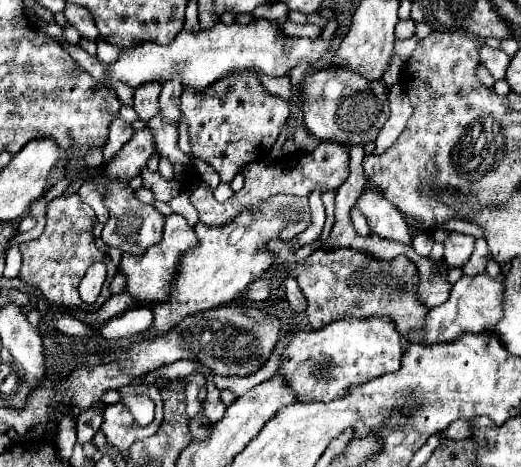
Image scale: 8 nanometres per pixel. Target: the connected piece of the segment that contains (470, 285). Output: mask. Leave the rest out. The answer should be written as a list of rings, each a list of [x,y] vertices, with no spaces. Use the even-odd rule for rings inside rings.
[[[505,273],[499,275],[475,275],[475,277],[467,277],[463,275],[451,289],[449,299],[439,305],[433,307],[427,313],[427,323],[425,323],[425,343],[433,345],[433,343],[447,343],[457,339],[463,333],[485,333],[485,331],[493,331],[497,321],[503,317],[503,281],[505,281]]]

